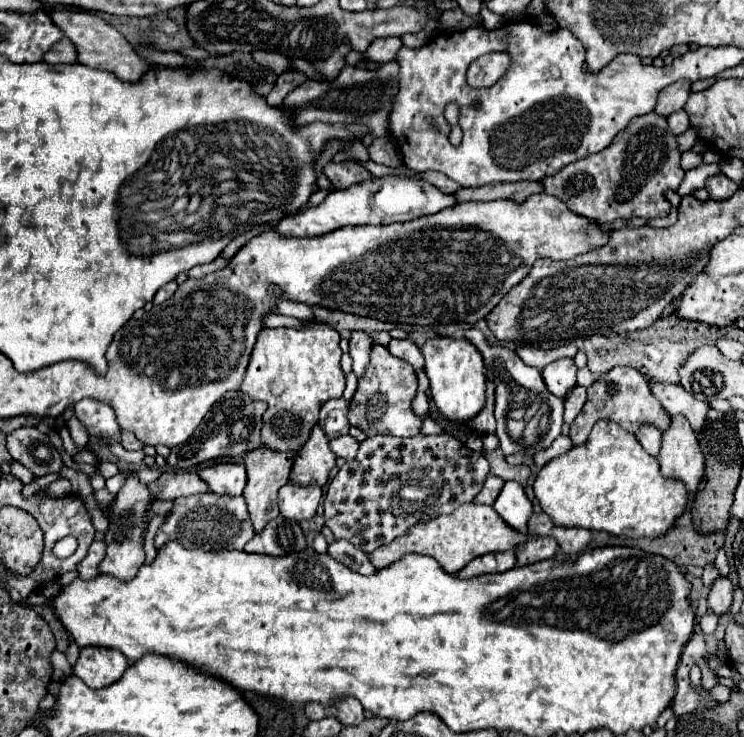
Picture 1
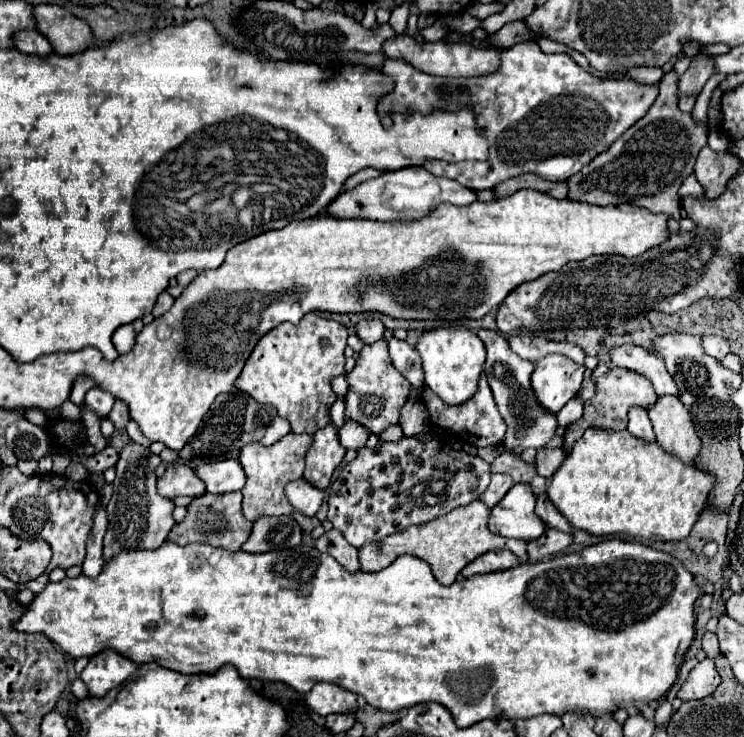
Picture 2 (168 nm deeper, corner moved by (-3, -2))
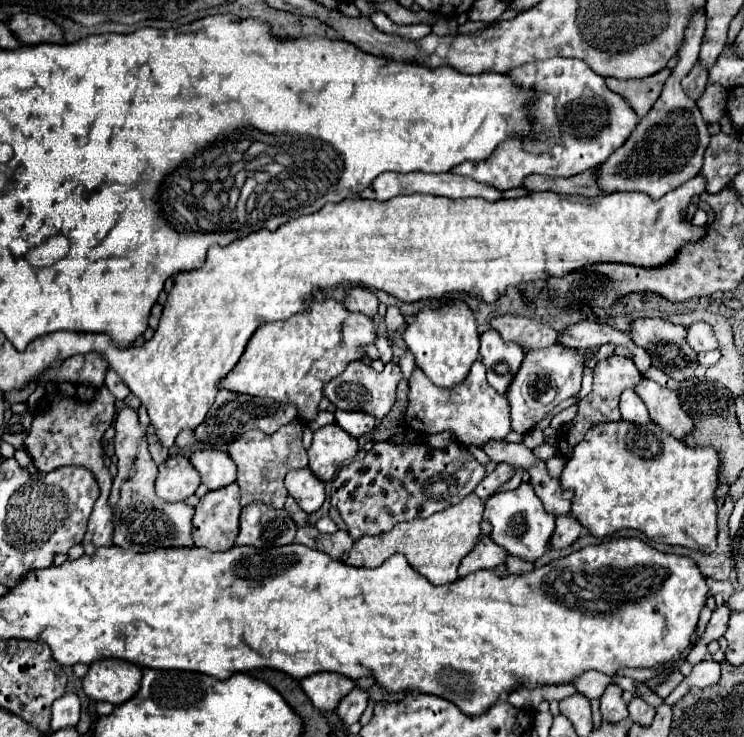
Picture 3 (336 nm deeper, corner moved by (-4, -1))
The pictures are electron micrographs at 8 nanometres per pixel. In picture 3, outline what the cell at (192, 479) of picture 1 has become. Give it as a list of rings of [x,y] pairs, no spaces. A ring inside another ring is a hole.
[[[176,452],[160,468],[156,478],[156,494],[162,500],[178,502],[186,500],[200,486],[200,474],[194,470],[190,460]]]

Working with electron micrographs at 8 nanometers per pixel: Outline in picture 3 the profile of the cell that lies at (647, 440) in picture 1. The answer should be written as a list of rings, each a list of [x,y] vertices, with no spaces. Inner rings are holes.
[[[624,390],[620,398],[620,412],[622,412],[622,420],[634,422],[634,424],[650,422],[646,404],[640,400],[640,396],[634,390]]]

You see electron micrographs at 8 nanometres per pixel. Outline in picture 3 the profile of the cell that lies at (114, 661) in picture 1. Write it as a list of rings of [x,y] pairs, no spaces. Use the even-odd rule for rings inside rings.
[[[104,658],[90,664],[88,674],[82,678],[82,690],[92,700],[104,700],[116,706],[132,698],[132,692],[140,688],[140,678],[140,666],[116,658]]]

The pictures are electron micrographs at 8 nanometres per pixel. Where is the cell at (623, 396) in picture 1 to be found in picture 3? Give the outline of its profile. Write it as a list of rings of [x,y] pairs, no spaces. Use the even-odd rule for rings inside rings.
[[[610,356],[608,360],[604,362],[598,362],[596,368],[594,368],[594,388],[592,392],[582,398],[578,402],[578,414],[572,422],[564,424],[560,430],[558,430],[558,450],[564,454],[564,456],[570,456],[574,446],[578,442],[582,442],[584,434],[590,430],[590,426],[594,424],[600,424],[600,422],[618,422],[622,420],[620,416],[620,410],[618,410],[618,402],[620,402],[620,394],[628,388],[636,388],[636,384],[642,380],[642,374],[638,372],[638,368],[634,366],[634,362],[626,356]]]

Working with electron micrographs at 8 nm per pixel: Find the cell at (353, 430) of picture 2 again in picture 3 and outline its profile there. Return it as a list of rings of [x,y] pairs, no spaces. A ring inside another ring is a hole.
[[[336,410],[334,412],[336,416],[336,424],[342,426],[352,438],[360,438],[368,432],[374,430],[376,426],[376,420],[370,416],[370,414],[360,414],[360,412],[342,412],[342,410]]]

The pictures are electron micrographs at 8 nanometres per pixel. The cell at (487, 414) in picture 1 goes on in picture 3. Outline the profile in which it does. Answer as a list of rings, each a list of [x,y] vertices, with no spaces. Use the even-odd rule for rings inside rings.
[[[480,360],[474,362],[472,372],[468,378],[456,386],[456,390],[440,390],[434,386],[424,372],[416,368],[410,378],[410,394],[408,394],[408,408],[406,408],[406,422],[420,432],[438,434],[442,430],[450,430],[456,434],[458,442],[484,446],[490,440],[504,440],[510,428],[510,404],[506,398],[500,398],[496,390],[486,380],[484,366]]]

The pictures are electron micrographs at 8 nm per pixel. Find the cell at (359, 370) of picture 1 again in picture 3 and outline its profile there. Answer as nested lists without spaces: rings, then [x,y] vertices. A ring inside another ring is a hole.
[[[350,288],[350,296],[344,304],[350,312],[360,312],[368,318],[374,318],[378,312],[378,298],[368,288]]]

